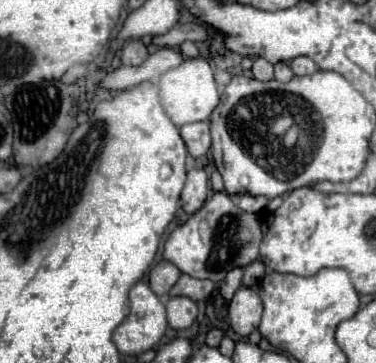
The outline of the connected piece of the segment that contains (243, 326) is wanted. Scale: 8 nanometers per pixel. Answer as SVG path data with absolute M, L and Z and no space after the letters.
M239 287L227 310L229 325L239 337L247 337L259 327L263 305L261 298L251 287Z

